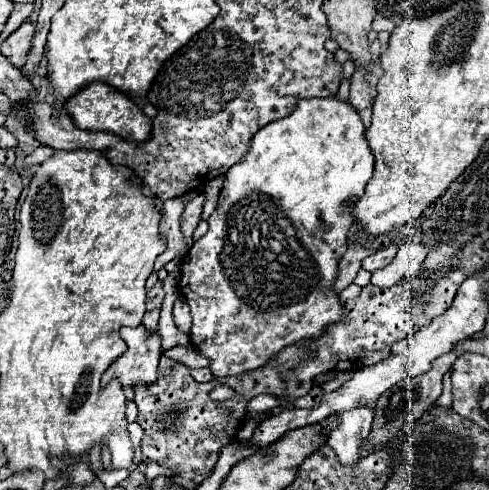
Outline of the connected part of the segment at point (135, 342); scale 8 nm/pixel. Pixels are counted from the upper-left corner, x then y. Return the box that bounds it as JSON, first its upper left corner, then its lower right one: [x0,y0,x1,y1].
[102,326,160,388]

